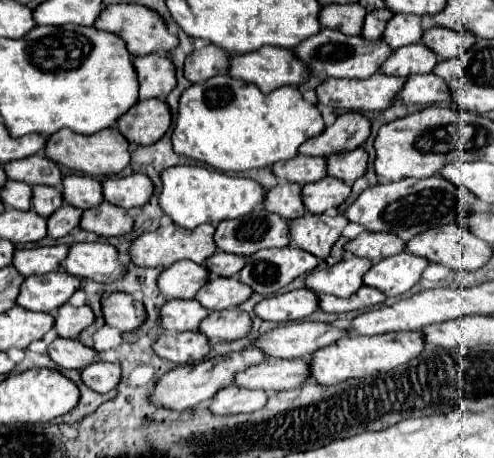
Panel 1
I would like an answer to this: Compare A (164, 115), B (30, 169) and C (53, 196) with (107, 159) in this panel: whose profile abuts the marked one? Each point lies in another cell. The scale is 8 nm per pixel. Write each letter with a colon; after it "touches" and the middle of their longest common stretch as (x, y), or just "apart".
A: touches (122, 137)
B: touches (50, 160)
C: apart

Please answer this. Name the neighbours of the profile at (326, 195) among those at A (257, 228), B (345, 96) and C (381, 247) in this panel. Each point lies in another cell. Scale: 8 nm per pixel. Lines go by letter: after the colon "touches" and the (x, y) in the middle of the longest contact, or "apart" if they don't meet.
A: apart
B: apart
C: apart

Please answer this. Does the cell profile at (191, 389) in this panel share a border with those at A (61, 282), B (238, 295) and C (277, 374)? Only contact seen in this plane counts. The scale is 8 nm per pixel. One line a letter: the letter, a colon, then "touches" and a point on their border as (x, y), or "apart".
A: apart
B: apart
C: touches (247, 367)

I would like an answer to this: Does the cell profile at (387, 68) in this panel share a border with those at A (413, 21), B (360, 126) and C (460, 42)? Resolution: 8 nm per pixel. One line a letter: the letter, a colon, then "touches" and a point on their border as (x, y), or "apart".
A: touches (407, 44)
B: apart
C: touches (430, 50)

